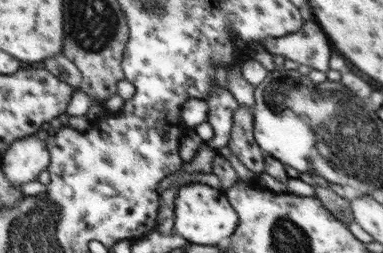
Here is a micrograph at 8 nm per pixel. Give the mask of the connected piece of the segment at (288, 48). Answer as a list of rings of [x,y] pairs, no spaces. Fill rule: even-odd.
[[[291,34],[279,38],[267,38],[262,44],[278,61],[293,60],[321,72],[330,69],[331,46],[327,42],[307,42],[305,36]]]

